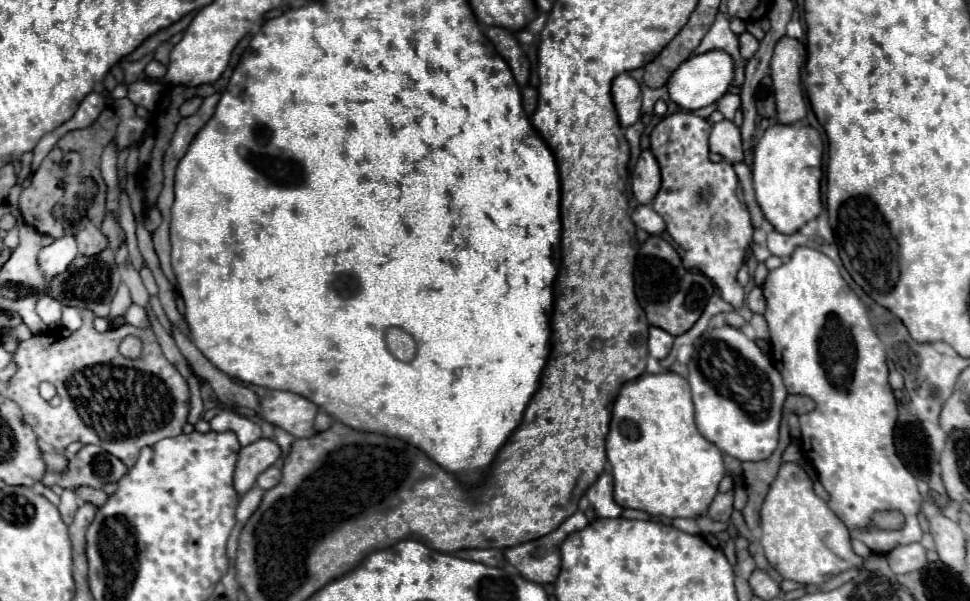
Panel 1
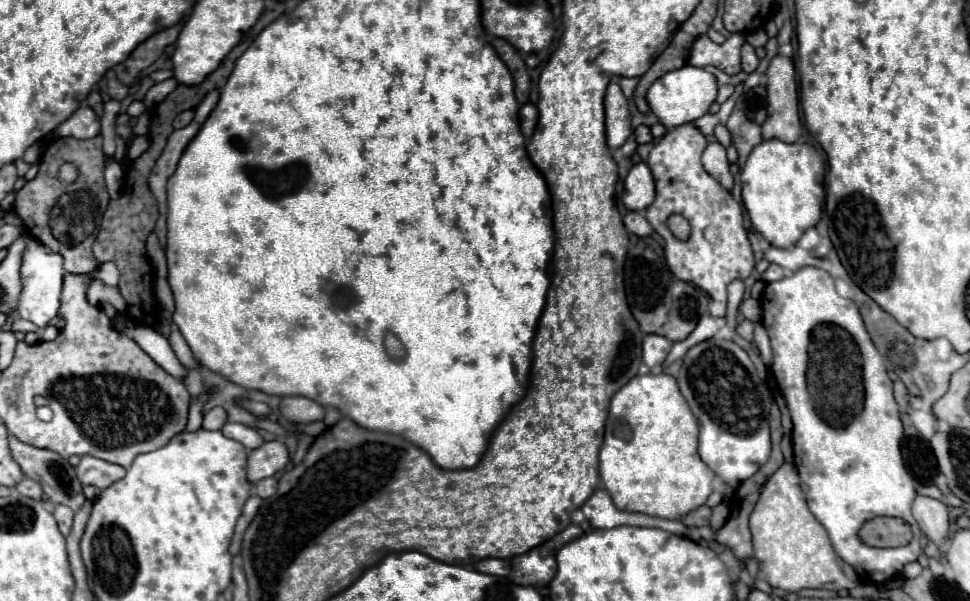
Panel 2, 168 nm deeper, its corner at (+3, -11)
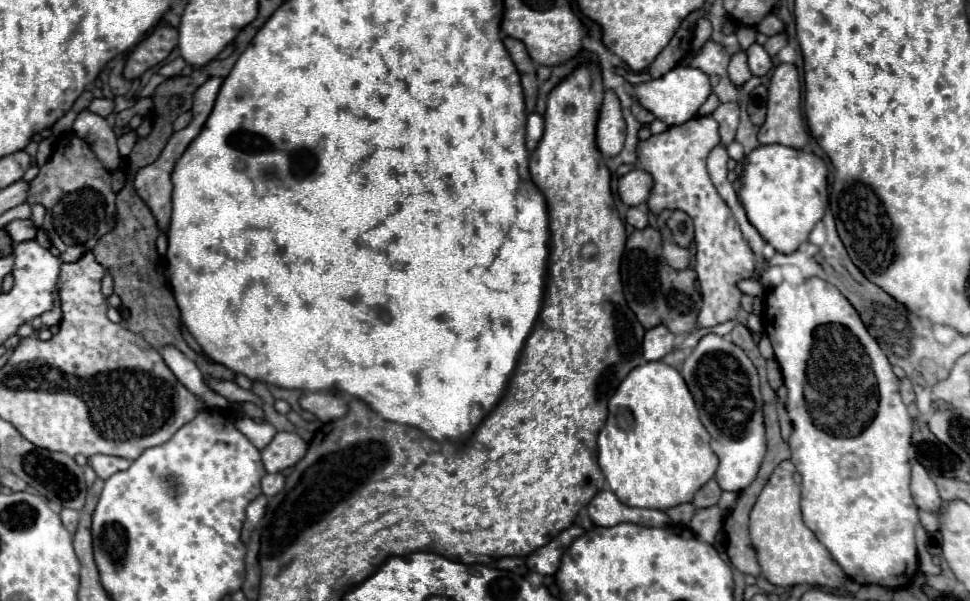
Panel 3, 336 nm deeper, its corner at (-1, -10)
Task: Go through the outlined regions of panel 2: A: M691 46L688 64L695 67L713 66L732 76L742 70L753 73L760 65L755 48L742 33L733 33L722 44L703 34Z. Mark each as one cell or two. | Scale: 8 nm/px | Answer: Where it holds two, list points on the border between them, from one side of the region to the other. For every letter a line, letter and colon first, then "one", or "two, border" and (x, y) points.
A: two, border (745, 42), (740, 48), (739, 54), (742, 69)

